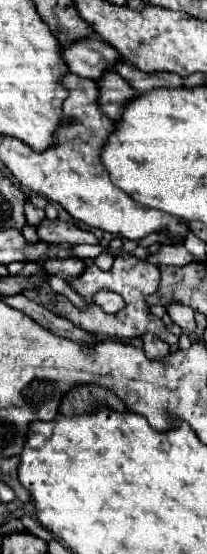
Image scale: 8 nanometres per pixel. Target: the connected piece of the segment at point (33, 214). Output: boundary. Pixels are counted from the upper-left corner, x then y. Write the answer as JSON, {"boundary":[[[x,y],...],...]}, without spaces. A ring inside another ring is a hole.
{"boundary":[[[30,200],[24,202],[24,212],[26,212],[26,220],[28,220],[28,224],[32,224],[32,226],[38,226],[40,220],[44,218],[44,210],[38,210]]]}

